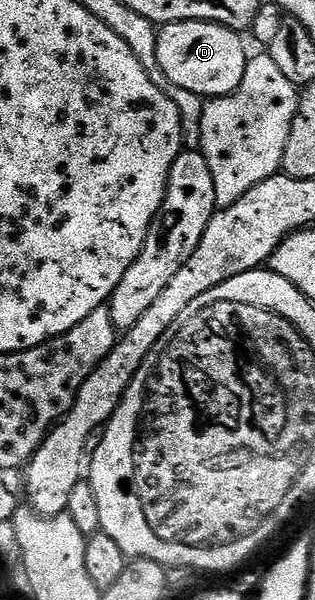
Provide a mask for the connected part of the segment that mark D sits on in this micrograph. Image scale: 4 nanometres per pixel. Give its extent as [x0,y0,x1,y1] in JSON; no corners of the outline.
[158,19,250,97]

